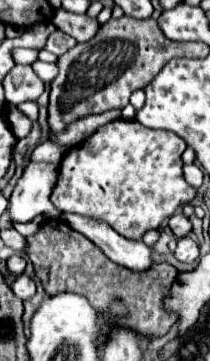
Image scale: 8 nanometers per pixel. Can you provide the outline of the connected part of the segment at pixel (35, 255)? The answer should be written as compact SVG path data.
M46 219L40 225L40 231L34 237L28 237L28 257L48 295L84 295L100 315L104 315L112 303L124 303L124 307L128 307L128 327L136 327L140 339L144 337L144 331L162 337L170 331L172 323L176 323L172 315L164 311L164 299L178 275L178 269L170 263L154 263L148 271L140 273L128 271L128 267L110 261L92 241L84 239L78 231L72 231L62 219Z

